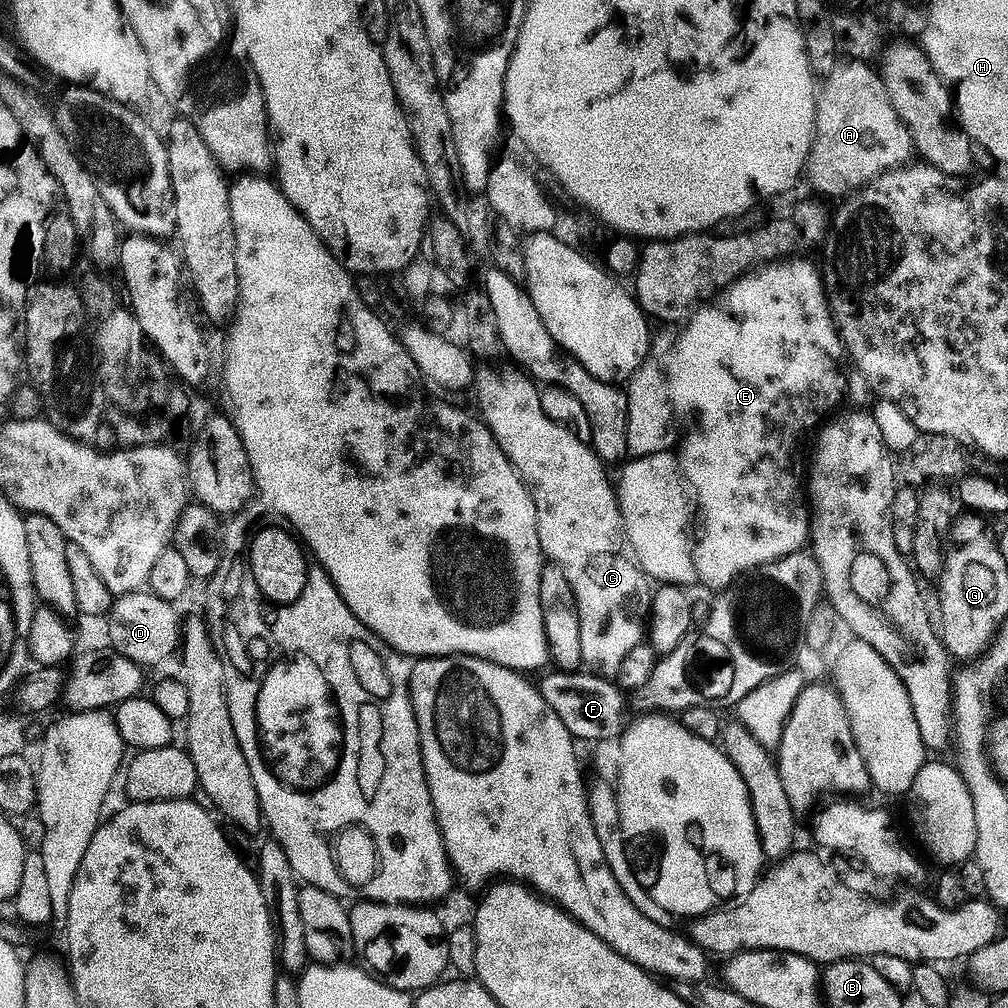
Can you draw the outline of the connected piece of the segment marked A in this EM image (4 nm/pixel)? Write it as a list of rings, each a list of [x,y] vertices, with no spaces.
[[[845,59],[819,85],[816,134],[808,157],[806,180],[824,196],[851,197],[879,176],[913,163],[910,130],[898,116],[881,73],[872,67],[862,60]]]

